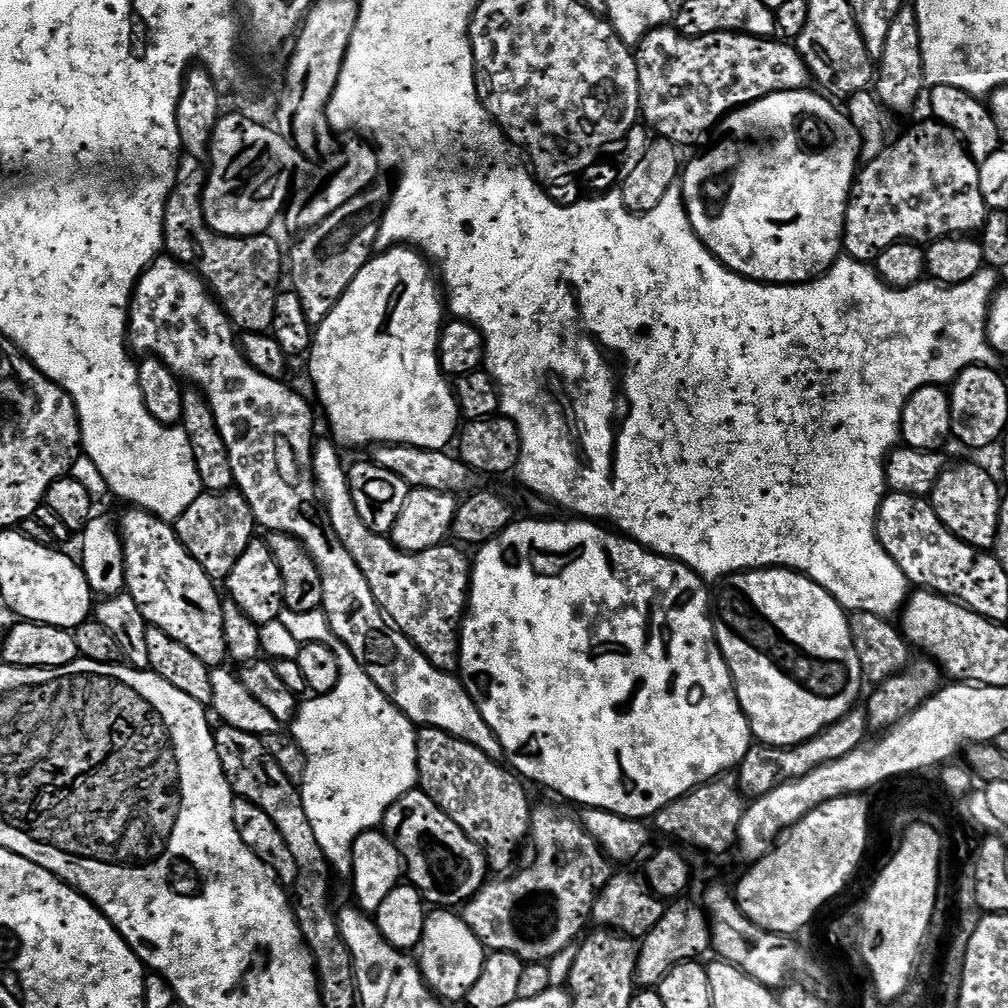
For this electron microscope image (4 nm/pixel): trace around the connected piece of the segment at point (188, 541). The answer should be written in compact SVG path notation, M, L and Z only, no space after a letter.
M239 490L201 491L200 496L187 507L186 514L174 522L174 527L182 546L186 546L194 562L198 562L198 566L202 566L202 570L206 570L206 574L216 582L223 581L230 570L234 570L238 558L242 558L246 546L250 546L258 532L254 514Z

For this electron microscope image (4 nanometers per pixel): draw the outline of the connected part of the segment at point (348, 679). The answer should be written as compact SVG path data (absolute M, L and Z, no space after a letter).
M287 610L280 613L278 621L279 627L284 627L294 639L297 645L306 644L325 644L330 646L330 650L334 650L334 654L338 658L338 666L340 667L340 677L338 678L338 686L334 686L334 690L323 694L313 695L313 700L308 700L299 705L295 720L290 725L290 734L298 742L298 746L302 746L302 750L306 754L306 774L302 783L299 785L300 797L302 798L302 806L306 806L306 818L310 818L310 827L314 829L314 838L318 838L318 846L322 846L322 854L329 862L331 871L341 872L345 878L352 875L352 843L359 838L364 832L370 832L379 829L384 822L384 815L390 810L390 806L394 806L394 802L398 802L398 798L402 798L402 794L413 791L418 784L418 754L416 753L416 734L417 725L406 718L406 714L402 714L402 710L398 710L392 705L392 700L386 694L382 694L382 690L378 690L378 686L370 678L370 674L366 674L366 670L358 662L358 658L354 658L354 654L350 654L350 650L346 645L336 637L332 632L332 627L328 625L328 619L323 610L318 612L307 612L306 614L298 614L297 612L289 612Z

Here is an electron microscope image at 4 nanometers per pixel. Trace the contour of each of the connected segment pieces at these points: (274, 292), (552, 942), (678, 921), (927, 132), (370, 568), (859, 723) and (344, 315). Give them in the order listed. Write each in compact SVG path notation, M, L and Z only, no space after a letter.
M188 158L179 165L176 186L168 195L168 205L164 215L164 248L173 259L181 262L187 261L187 256L196 259L195 267L205 283L220 302L224 313L232 319L232 327L245 332L267 332L271 333L274 322L274 302L280 297L282 285L280 275L286 272L286 252L280 249L278 241L272 234L261 234L259 236L223 236L218 234L206 222L204 217L204 189L196 179L200 176L201 161L196 158Z
M537 803L533 807L528 840L530 845L532 844L532 857L528 860L528 868L522 869L509 880L489 879L475 892L471 900L463 905L462 915L466 926L474 930L476 937L484 943L485 949L518 954L518 958L525 962L552 962L559 952L566 951L568 947L571 949L572 939L585 931L584 923L589 923L598 894L610 882L614 874L614 864L577 817L575 820L570 813L563 812L552 804Z
M677 898L667 905L658 918L658 926L642 937L636 953L636 982L645 989L655 989L670 974L670 970L688 960L699 961L700 955L712 946L712 929L702 911L701 905L689 898Z
M931 118L925 120L925 124L916 124L896 141L893 139L874 162L859 169L844 215L842 245L843 251L855 260L871 261L882 250L886 250L886 246L899 240L931 242L944 236L968 234L984 227L984 219L988 217L990 209L982 198L978 161L969 154L968 148L960 136L954 134L954 130Z
M331 439L328 440L315 441L312 473L316 476L316 487L320 490L322 506L332 529L342 538L346 550L350 550L354 562L358 562L358 570L366 574L370 594L374 594L385 616L403 636L412 639L416 649L434 667L455 673L460 666L460 626L466 615L468 590L472 582L470 560L464 557L465 549L445 542L430 550L403 552L392 545L385 533L370 530L370 526L358 518L354 497L350 495L348 468L340 457L341 449Z
M853 706L842 718L838 718L829 728L823 728L814 738L796 744L793 748L779 748L759 742L748 749L746 758L738 765L740 789L745 797L755 798L770 794L770 790L778 790L786 782L794 778L802 778L802 774L810 774L810 770L818 770L826 762L834 762L838 758L846 758L861 744L869 739L868 713L863 707Z
M397 246L373 255L371 260L358 270L354 282L342 294L342 298L330 310L330 314L315 329L314 339L310 351L307 353L308 372L313 386L316 388L315 399L320 400L324 407L324 412L328 415L328 424L332 427L331 435L335 443L340 446L344 444L368 444L375 446L378 444L409 444L418 446L426 450L445 451L449 447L448 443L455 441L458 436L458 429L462 424L460 407L456 405L456 394L449 377L445 376L440 369L440 359L438 358L438 342L440 341L440 330L444 326L446 319L446 300L442 295L441 285L434 275L434 268L431 263L417 249L411 246Z

